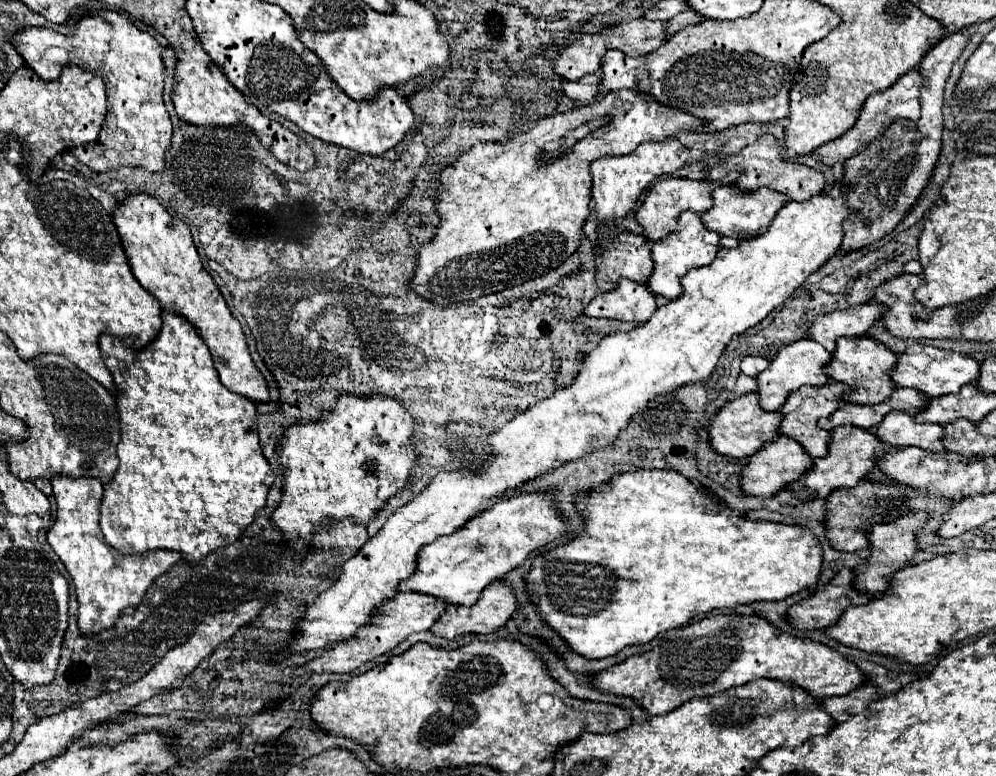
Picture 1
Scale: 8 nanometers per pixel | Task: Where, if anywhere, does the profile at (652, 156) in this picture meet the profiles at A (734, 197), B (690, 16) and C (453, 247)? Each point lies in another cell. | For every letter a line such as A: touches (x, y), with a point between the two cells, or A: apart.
A: apart
B: apart
C: touches (619, 155)

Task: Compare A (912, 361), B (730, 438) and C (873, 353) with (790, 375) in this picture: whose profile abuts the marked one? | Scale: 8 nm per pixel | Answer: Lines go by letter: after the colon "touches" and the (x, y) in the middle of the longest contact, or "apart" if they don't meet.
A: apart
B: touches (762, 406)
C: touches (826, 370)

